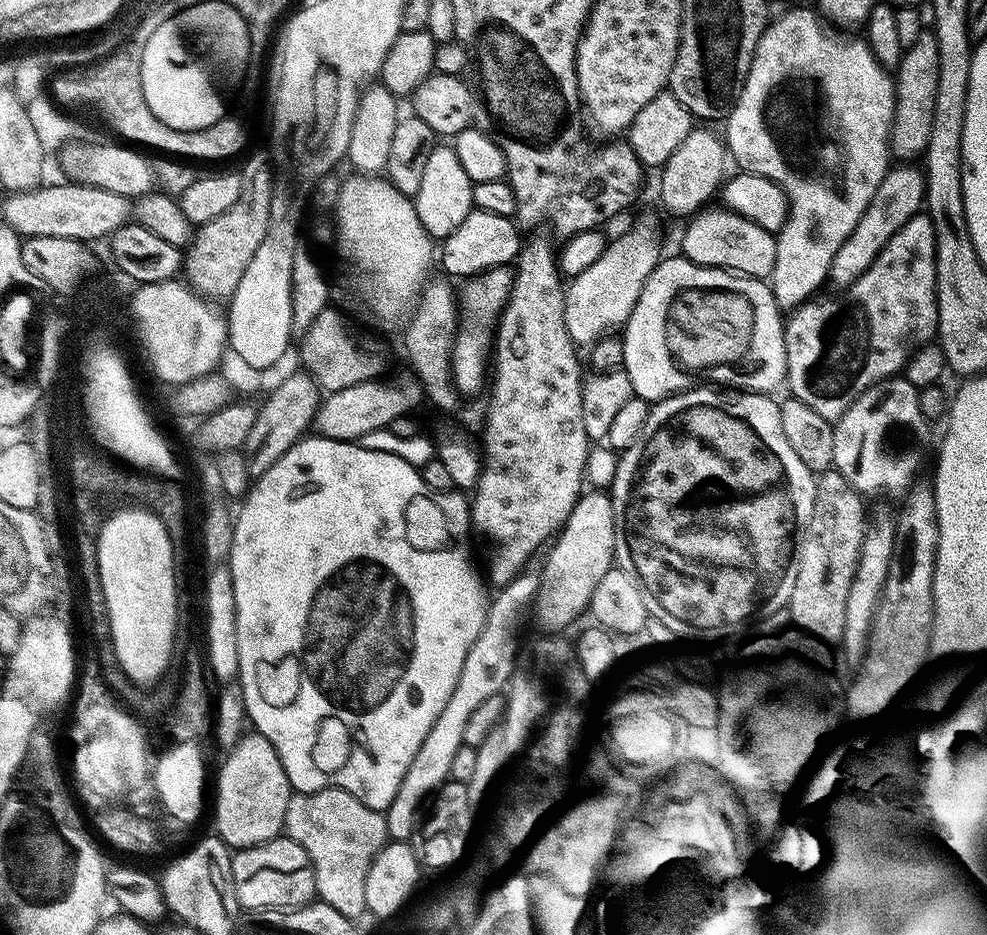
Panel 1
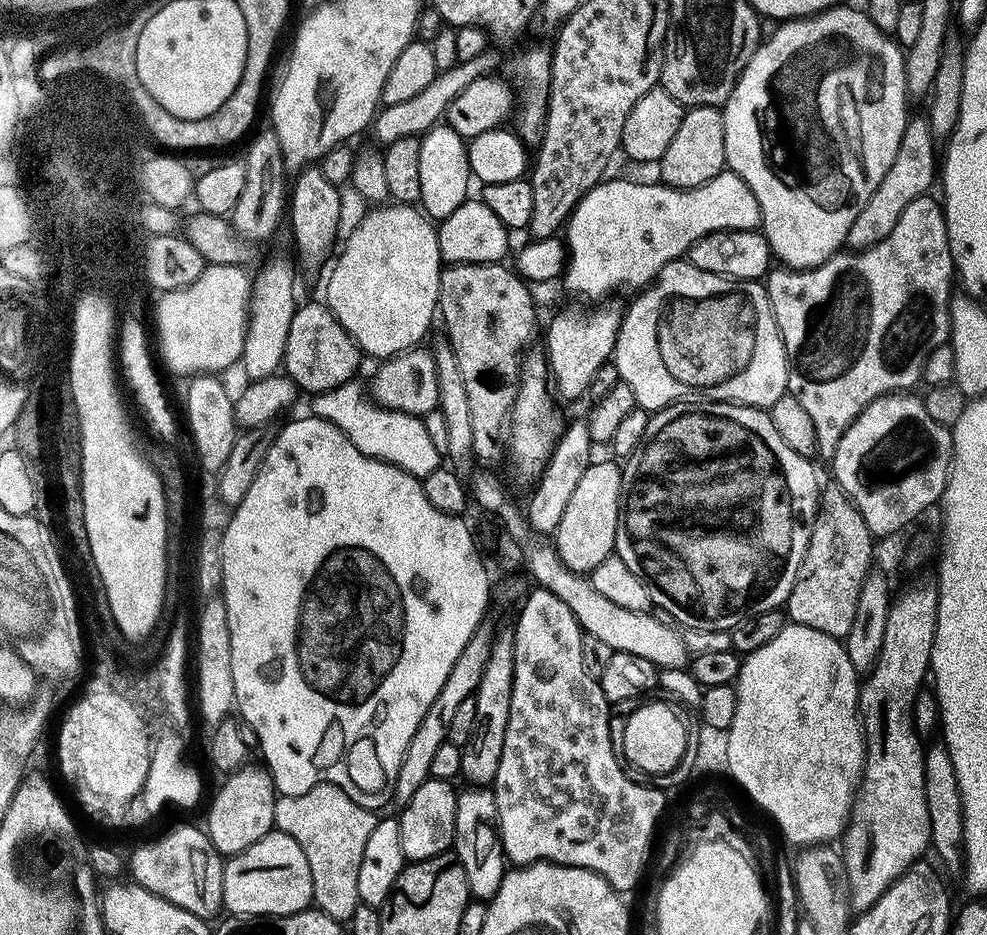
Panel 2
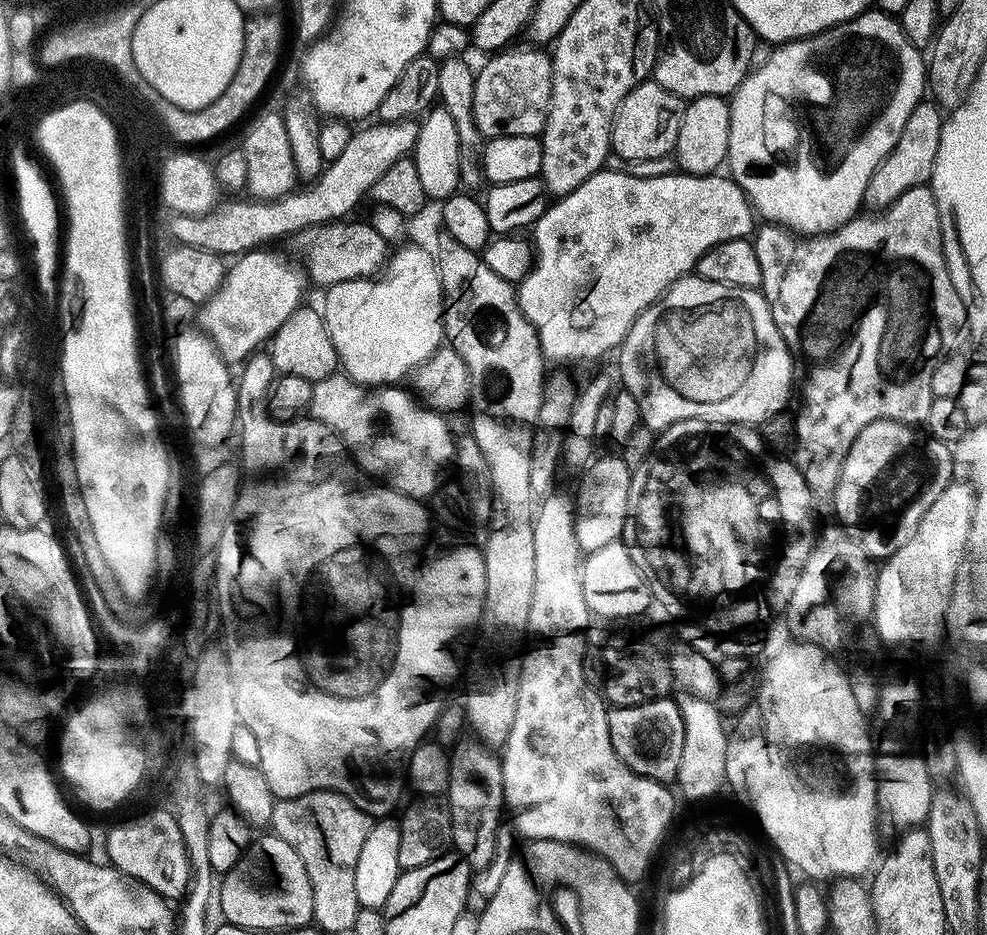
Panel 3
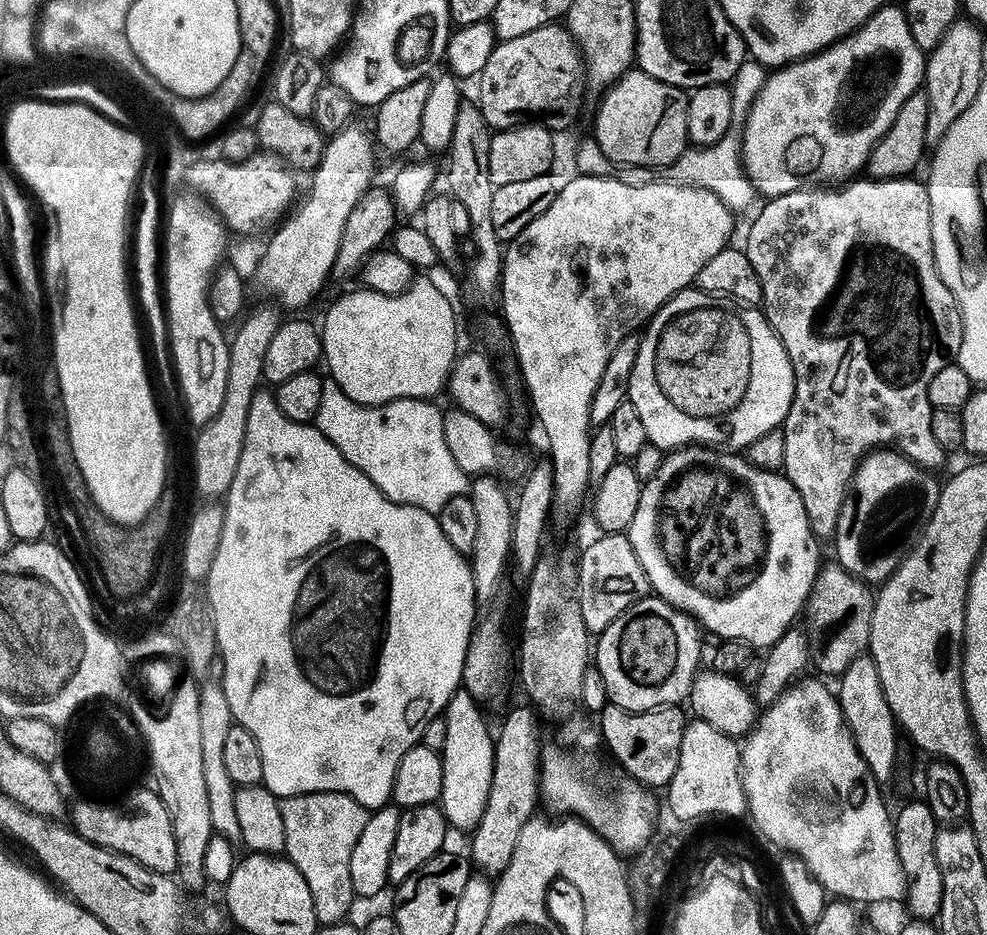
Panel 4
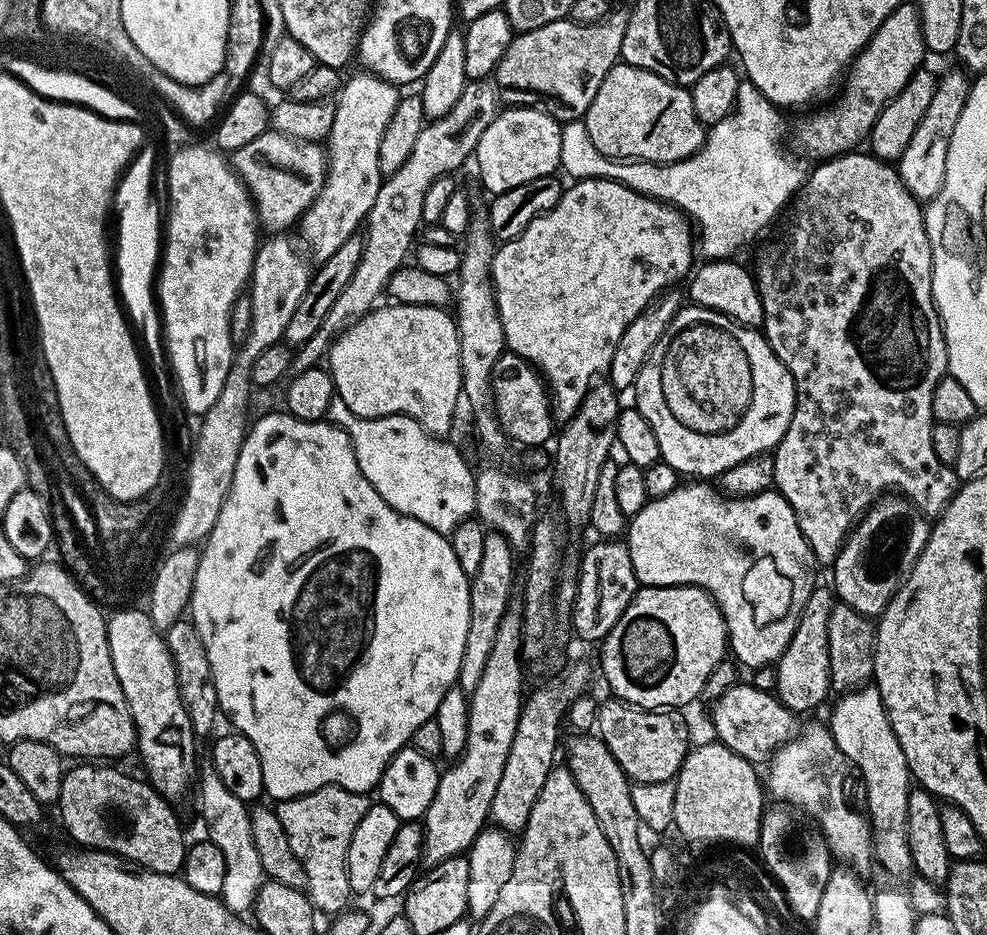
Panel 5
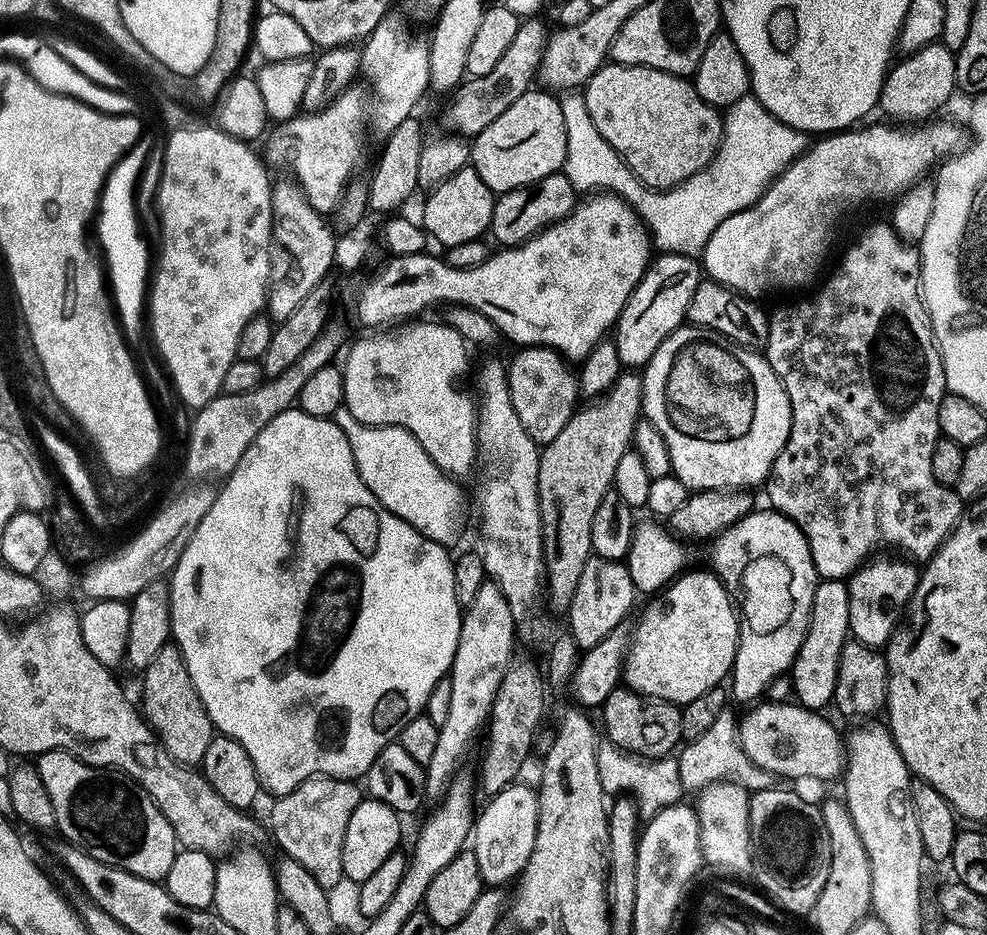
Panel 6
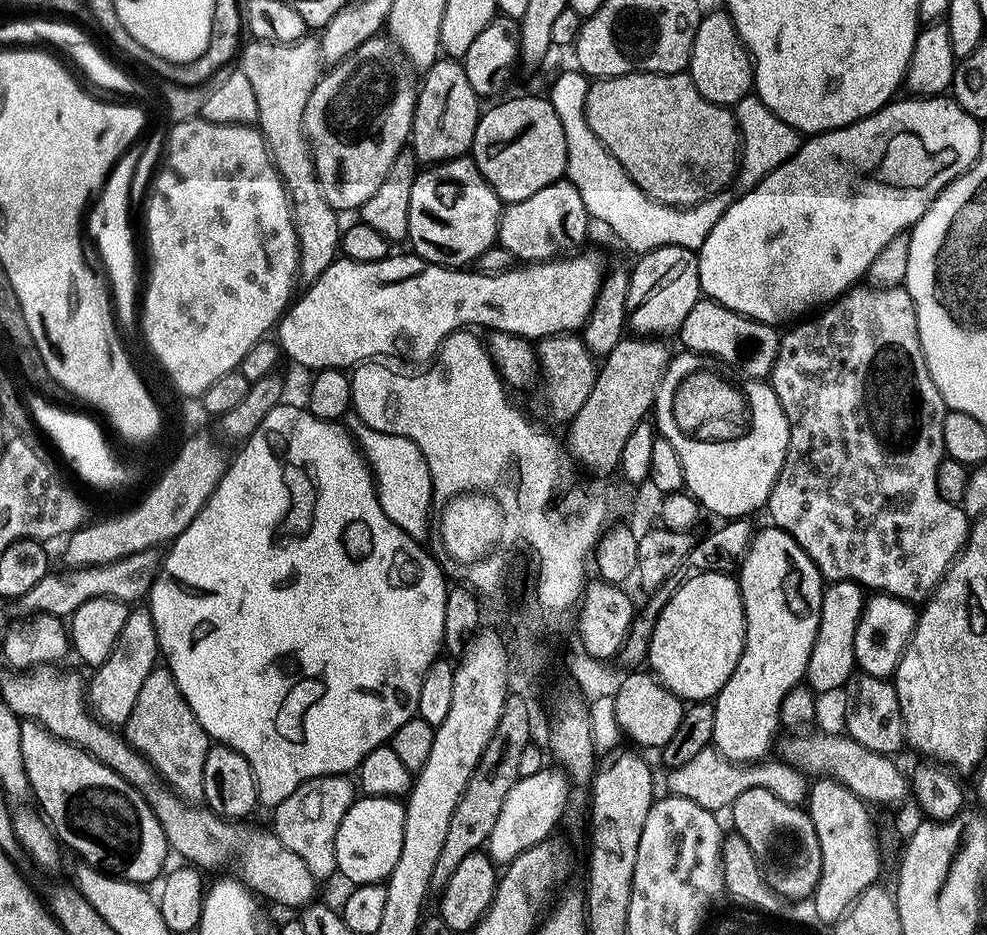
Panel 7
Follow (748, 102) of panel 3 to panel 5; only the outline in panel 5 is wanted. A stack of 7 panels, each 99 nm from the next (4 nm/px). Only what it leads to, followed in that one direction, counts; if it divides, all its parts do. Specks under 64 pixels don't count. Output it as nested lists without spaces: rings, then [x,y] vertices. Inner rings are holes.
[[[901,2],[852,61],[843,81],[844,97],[833,108],[801,122],[801,142],[818,156],[816,158],[835,157],[853,151],[859,140],[869,139],[878,114],[900,93],[902,86],[910,82],[917,68],[925,63],[924,56],[926,49],[917,5]]]

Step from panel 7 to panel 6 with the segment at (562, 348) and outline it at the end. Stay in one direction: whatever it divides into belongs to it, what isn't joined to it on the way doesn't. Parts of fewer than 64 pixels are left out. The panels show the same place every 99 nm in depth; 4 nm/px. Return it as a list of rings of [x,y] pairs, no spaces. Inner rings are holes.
[[[524,346],[512,356],[512,361],[507,361],[508,369],[508,389],[510,390],[510,398],[514,402],[514,414],[518,414],[518,422],[522,422],[522,426],[526,426],[526,434],[530,434],[530,438],[538,446],[543,446],[554,442],[554,438],[558,438],[558,434],[562,434],[562,426],[566,426],[566,422],[570,422],[573,412],[578,407],[578,389],[577,389],[577,373],[568,369],[571,368],[569,361],[565,360],[559,352],[552,348],[542,348],[539,346]]]

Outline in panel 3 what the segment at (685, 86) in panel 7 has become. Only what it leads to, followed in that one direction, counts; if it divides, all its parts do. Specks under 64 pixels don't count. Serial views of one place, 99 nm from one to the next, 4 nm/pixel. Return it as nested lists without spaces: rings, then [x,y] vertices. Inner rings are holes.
[[[655,82],[639,84],[618,106],[612,123],[612,152],[625,160],[665,158],[675,149],[684,104],[679,96]]]

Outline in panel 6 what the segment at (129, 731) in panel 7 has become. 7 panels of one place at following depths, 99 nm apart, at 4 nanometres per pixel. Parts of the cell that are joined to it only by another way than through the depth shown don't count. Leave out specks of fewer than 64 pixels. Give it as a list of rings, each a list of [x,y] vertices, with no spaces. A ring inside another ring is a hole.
[[[175,643],[164,644],[162,650],[154,654],[148,667],[143,669],[142,676],[144,676],[142,715],[148,721],[148,726],[156,735],[156,739],[177,764],[203,765],[214,729],[208,717],[208,711],[202,706],[202,698],[198,698],[198,690],[194,690],[194,682],[190,682],[186,662]]]

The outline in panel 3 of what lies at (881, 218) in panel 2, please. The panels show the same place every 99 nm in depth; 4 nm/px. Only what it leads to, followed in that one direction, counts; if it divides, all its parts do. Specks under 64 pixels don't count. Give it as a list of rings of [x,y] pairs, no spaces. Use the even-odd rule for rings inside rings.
[[[922,102],[910,110],[910,118],[906,118],[906,126],[902,126],[902,134],[898,134],[898,142],[894,142],[894,150],[886,154],[884,161],[870,174],[870,182],[866,182],[866,194],[863,207],[868,210],[883,210],[906,190],[925,187],[931,181],[934,170],[934,158],[938,158],[938,142],[940,128],[945,117],[941,109],[932,102]]]

